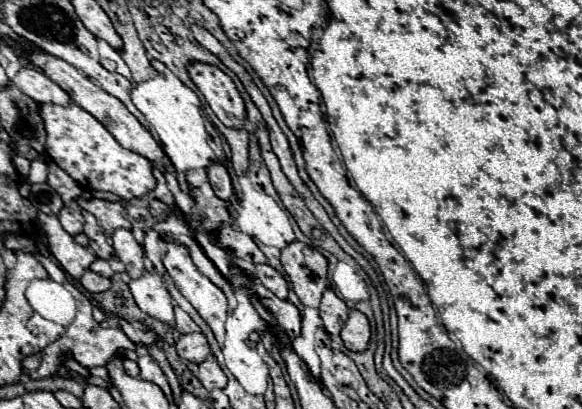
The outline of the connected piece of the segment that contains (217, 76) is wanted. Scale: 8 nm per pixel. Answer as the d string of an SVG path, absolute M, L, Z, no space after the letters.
M194 61L190 67L190 77L206 97L214 115L230 129L244 129L244 99L240 97L232 79L218 67Z

